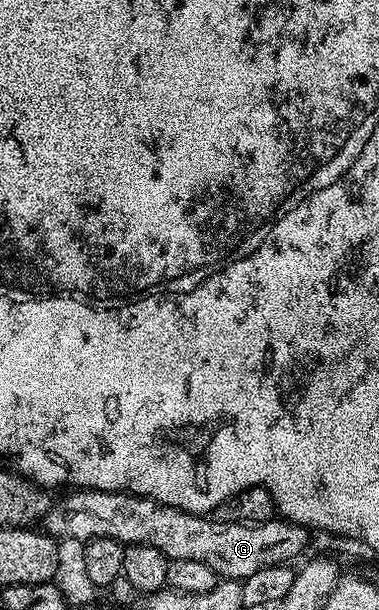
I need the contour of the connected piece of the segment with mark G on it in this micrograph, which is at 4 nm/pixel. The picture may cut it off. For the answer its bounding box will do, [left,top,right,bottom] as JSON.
[44,489,308,583]

